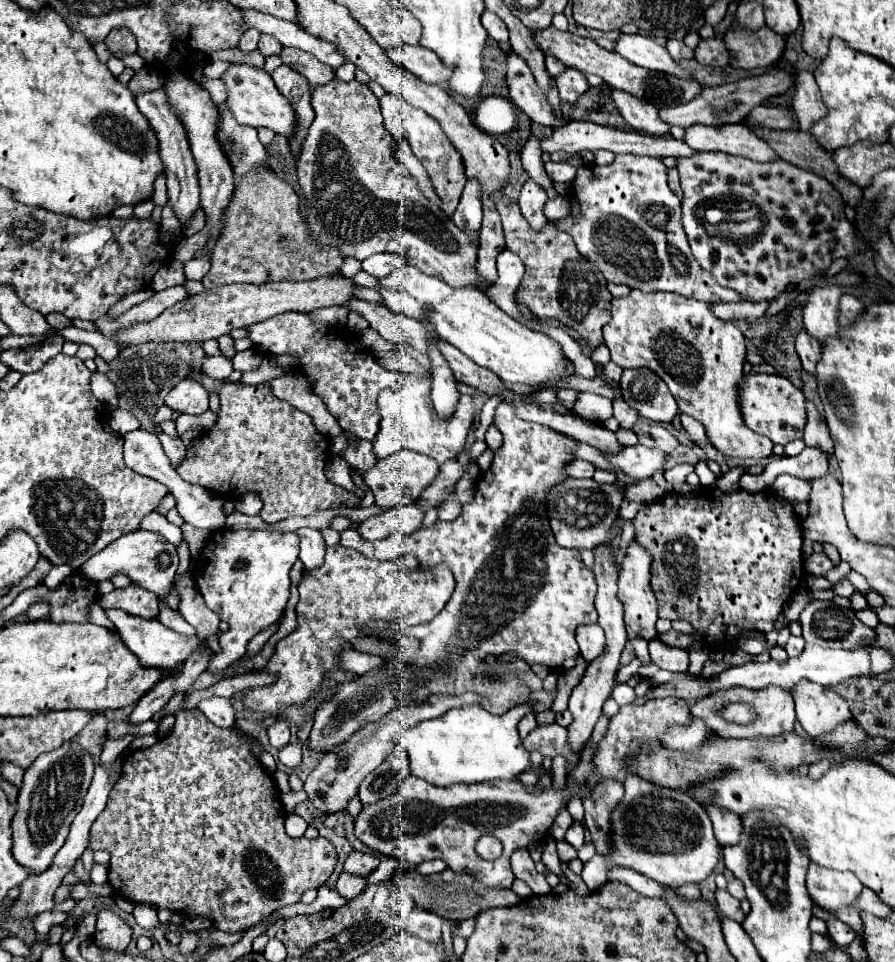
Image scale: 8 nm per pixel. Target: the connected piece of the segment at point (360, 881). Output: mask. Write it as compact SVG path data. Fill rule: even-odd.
M341 873L341 877L335 883L337 891L341 893L347 901L355 899L357 895L361 895L367 887L367 877L359 877L359 875L351 875L351 873Z

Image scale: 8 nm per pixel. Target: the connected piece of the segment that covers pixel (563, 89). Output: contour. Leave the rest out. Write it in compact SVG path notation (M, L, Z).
M565 67L565 71L557 75L557 89L559 89L561 101L575 103L575 99L589 89L589 83L579 69Z

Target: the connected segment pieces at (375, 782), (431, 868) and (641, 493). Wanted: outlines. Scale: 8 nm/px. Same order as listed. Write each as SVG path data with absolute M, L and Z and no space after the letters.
M395 745L389 757L375 771L371 771L371 775L363 779L359 787L361 803L371 805L393 795L407 775L409 775L407 753L399 745Z
M427 861L427 863L421 863L421 865L417 865L415 867L415 871L419 873L419 875L433 875L433 873L441 873L441 871L445 871L447 869L447 865L443 865L443 861Z
M649 477L649 479L643 479L643 481L635 481L633 485L629 485L627 489L623 489L623 497L629 499L629 501L635 501L635 503L655 503L663 497L663 489Z

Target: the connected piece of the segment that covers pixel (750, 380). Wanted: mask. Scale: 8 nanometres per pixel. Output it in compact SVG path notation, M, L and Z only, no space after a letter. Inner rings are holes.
M777 373L743 375L739 383L739 409L745 425L751 431L769 437L777 445L787 445L803 437L803 427L807 421L805 395L783 375L777 375Z

